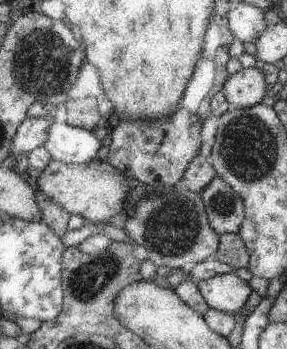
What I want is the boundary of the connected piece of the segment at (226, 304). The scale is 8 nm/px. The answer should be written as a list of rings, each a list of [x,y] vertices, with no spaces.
[[[235,273],[196,281],[211,308],[221,312],[238,313],[252,295],[248,282],[242,281]]]

